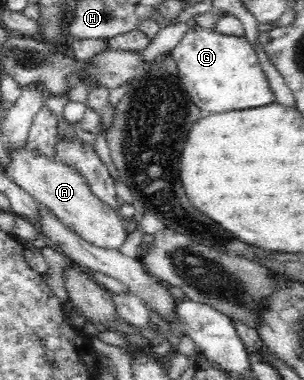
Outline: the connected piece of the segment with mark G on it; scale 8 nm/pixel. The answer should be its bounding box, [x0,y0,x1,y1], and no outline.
[172,25,275,114]

